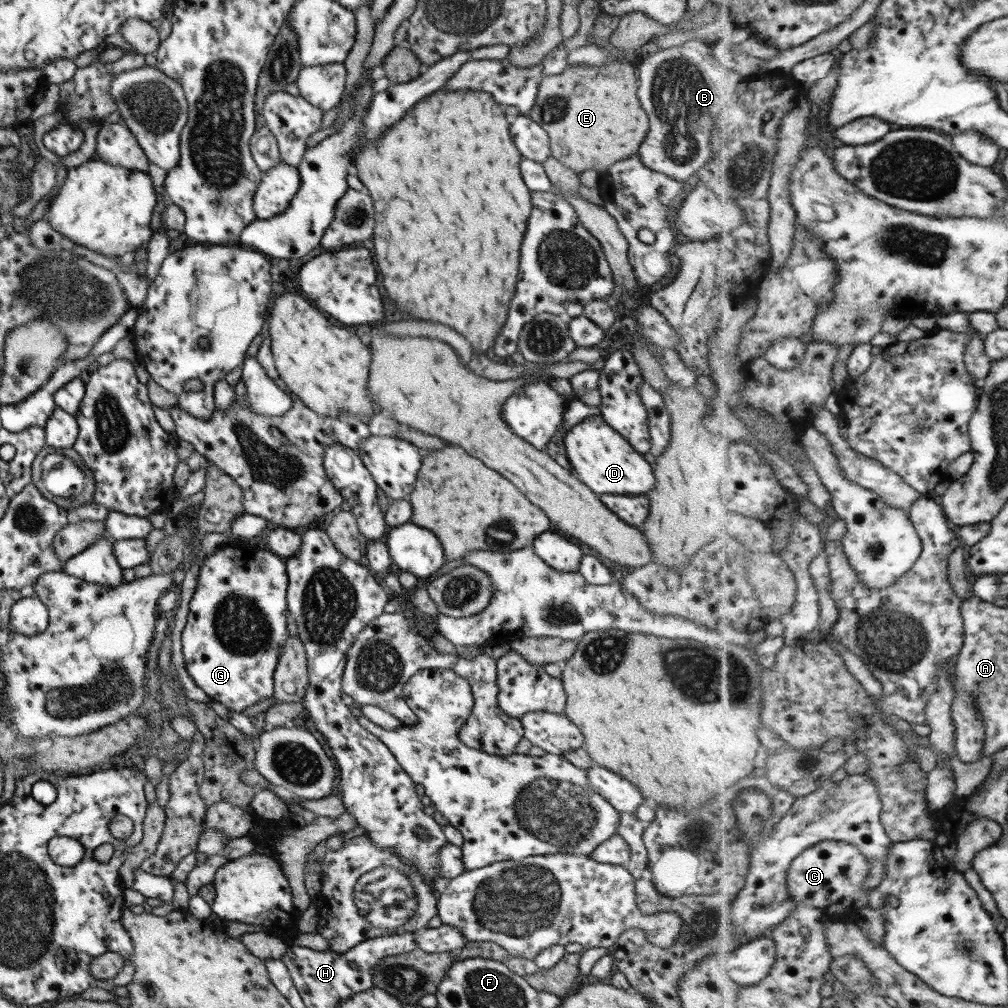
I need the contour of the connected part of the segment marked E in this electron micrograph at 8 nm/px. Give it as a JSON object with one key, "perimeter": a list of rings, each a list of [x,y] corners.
{"perimeter":[[[621,60],[599,66],[568,65],[559,74],[544,76],[539,81],[534,105],[528,112],[528,117],[547,132],[550,156],[573,172],[584,170],[602,172],[614,162],[635,154],[647,132],[647,116],[637,102],[635,82],[637,80],[633,66]]]}

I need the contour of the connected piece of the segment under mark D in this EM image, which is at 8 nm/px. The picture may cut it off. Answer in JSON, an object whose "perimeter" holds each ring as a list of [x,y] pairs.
{"perimeter":[[[600,415],[586,416],[562,435],[563,448],[572,472],[597,494],[649,495],[654,485],[651,466],[617,434]]]}

